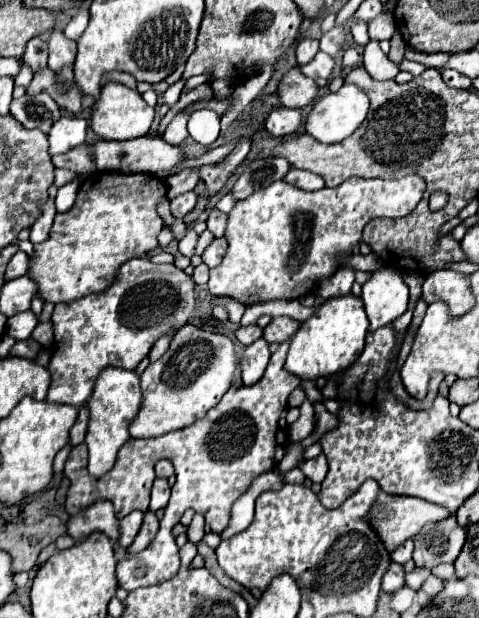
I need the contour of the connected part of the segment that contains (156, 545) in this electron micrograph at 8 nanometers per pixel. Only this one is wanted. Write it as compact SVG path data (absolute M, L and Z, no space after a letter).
M289 340L281 342L277 352L271 356L263 378L251 386L243 386L233 382L227 394L221 398L217 406L213 406L199 422L167 432L157 438L129 438L119 454L115 466L101 478L91 478L87 472L87 450L85 444L75 446L69 452L65 462L65 476L71 480L65 508L69 514L77 514L81 508L87 508L95 500L109 500L115 508L115 516L123 518L132 510L147 511L148 500L155 476L155 462L167 458L175 466L176 482L171 490L169 504L165 508L165 516L161 518L159 532L151 540L147 550L131 556L123 554L117 562L117 582L123 590L131 592L143 586L153 586L163 580L169 580L179 570L179 556L175 536L171 534L173 526L181 520L185 510L203 512L203 516L211 516L215 520L205 520L215 534L221 534L229 524L229 514L233 502L249 488L253 478L275 468L275 464L283 458L287 446L287 398L293 388L299 386L299 378L289 374L283 364L287 356Z

